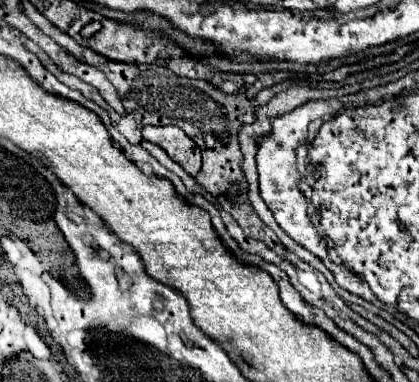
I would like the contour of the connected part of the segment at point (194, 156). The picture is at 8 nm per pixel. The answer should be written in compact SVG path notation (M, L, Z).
M145 126L143 138L161 146L177 164L181 164L191 176L201 168L201 150L197 144L177 126Z

